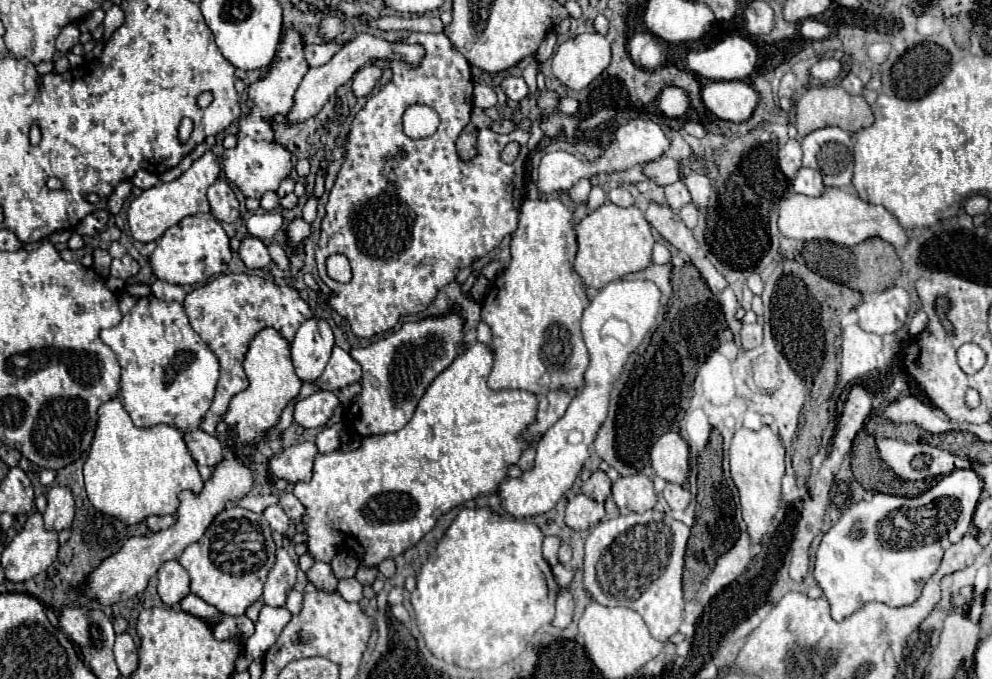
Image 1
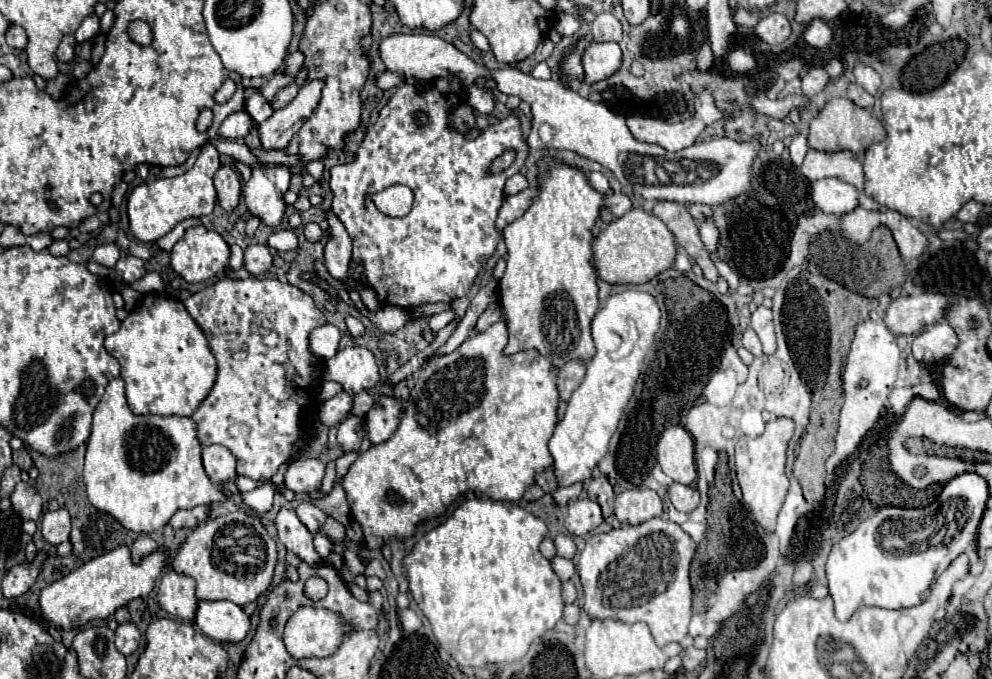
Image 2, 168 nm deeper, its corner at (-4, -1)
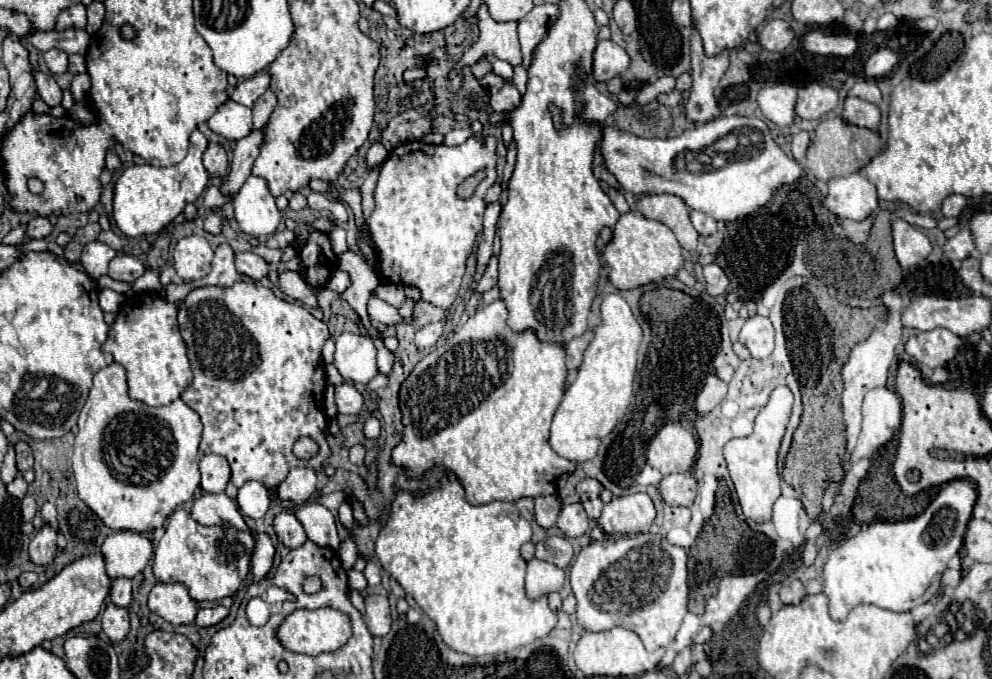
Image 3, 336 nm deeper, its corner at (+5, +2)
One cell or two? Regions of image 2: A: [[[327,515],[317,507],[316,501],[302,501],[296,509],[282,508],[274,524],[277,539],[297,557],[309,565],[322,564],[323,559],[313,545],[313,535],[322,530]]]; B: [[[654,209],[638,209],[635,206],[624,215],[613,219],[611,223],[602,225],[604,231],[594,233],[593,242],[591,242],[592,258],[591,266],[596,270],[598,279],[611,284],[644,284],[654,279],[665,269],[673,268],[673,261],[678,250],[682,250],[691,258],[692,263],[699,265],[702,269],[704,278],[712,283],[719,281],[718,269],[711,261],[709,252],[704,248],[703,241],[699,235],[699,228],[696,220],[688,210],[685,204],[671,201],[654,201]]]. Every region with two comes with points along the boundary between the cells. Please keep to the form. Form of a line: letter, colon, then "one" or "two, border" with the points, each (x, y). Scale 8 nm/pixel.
A: two, border (295, 509), (297, 518), (313, 534)
B: two, border (649, 210), (668, 228), (678, 249)

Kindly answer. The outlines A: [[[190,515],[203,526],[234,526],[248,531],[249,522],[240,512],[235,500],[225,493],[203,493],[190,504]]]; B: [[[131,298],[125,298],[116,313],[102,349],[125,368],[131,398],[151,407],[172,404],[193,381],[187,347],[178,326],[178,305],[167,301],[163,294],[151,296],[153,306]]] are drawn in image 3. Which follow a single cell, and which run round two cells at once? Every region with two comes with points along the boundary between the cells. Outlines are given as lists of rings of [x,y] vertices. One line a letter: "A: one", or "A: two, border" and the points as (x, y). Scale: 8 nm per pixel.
A: one
B: one

